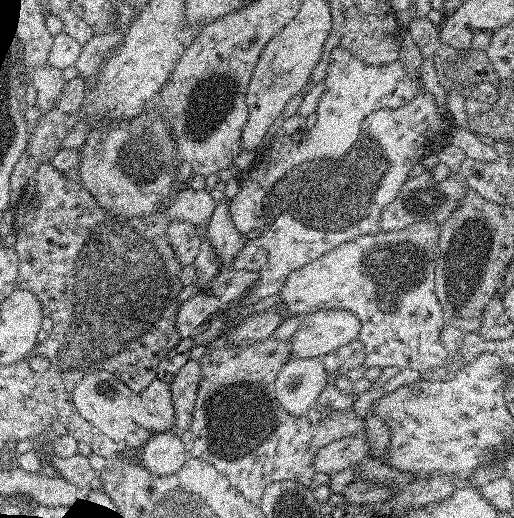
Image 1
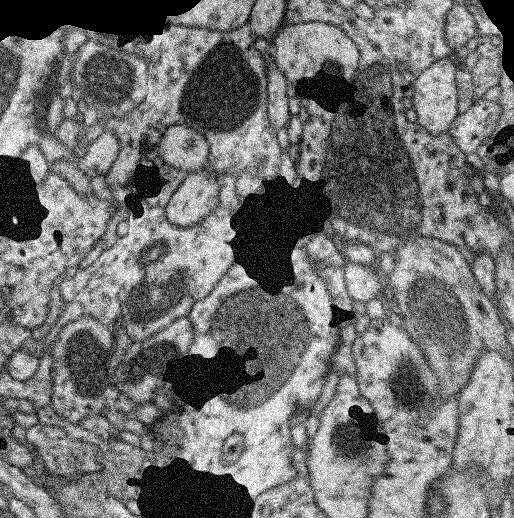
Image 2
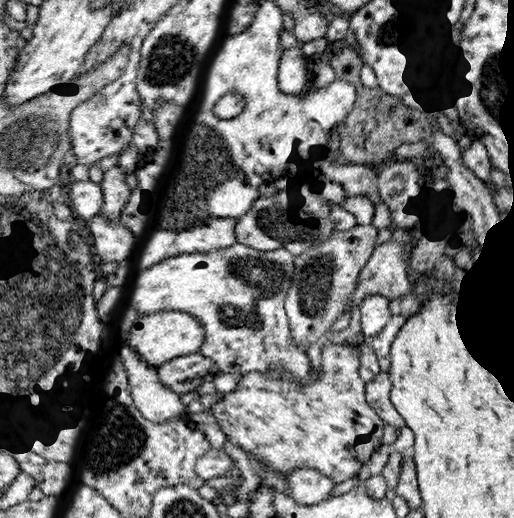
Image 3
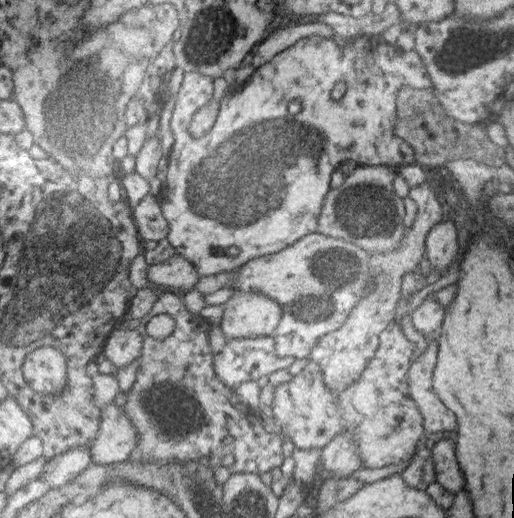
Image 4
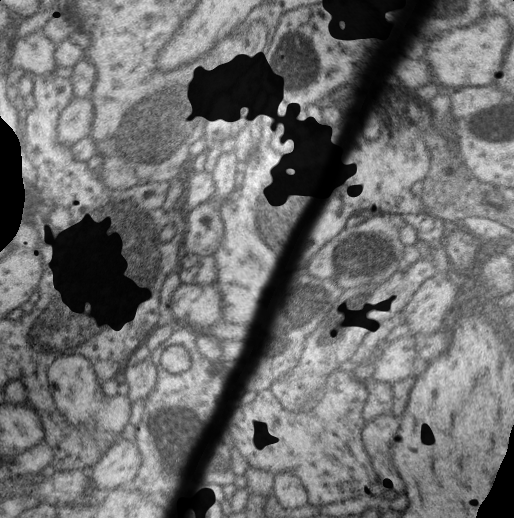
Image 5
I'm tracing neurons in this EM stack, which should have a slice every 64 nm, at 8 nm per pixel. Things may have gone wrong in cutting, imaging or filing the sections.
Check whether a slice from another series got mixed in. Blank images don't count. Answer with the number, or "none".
none

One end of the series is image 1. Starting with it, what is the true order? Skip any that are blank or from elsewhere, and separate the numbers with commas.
1, 2, 3, 5, 4

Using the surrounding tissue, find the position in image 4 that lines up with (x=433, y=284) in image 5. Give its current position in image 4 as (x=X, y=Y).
(x=437, y=237)

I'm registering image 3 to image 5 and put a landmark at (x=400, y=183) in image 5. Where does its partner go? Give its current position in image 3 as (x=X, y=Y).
(x=319, y=135)

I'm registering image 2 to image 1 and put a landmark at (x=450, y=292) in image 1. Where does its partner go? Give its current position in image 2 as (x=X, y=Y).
(x=92, y=341)

